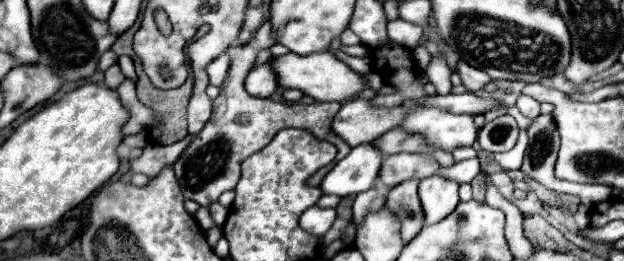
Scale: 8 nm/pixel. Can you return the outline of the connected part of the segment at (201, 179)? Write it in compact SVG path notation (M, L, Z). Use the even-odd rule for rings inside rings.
M264 22L246 44L234 42L226 50L230 56L230 68L228 68L226 80L220 86L220 94L214 100L212 116L174 164L174 172L176 172L176 178L182 188L184 198L194 200L200 206L210 206L212 202L218 200L218 196L222 192L234 190L240 180L240 164L250 154L254 154L254 152L262 150L266 144L270 144L270 140L284 128L308 130L314 136L318 136L320 140L332 142L338 148L338 154L332 160L332 164L324 166L324 170L320 170L320 180L336 162L340 162L350 152L350 146L330 130L330 122L342 104L338 104L338 102L286 104L286 102L274 102L270 98L254 98L254 96L246 94L244 78L250 72L258 50L264 50L272 44L274 42L270 38L270 22Z

